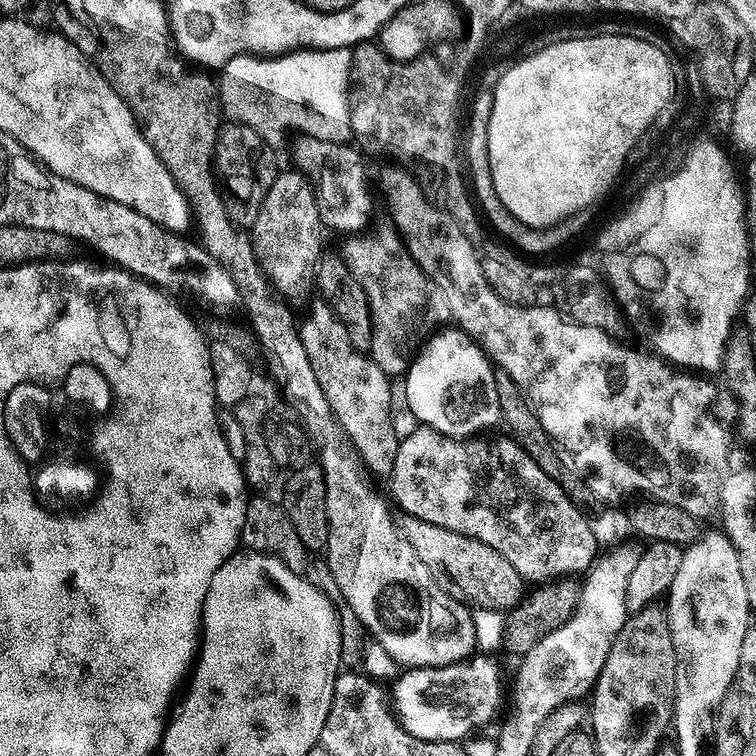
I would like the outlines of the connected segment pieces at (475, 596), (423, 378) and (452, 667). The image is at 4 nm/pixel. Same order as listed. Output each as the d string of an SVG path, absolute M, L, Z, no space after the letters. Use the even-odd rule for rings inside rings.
M401 515L398 520L400 533L414 546L414 554L422 558L422 566L456 600L476 608L512 610L525 599L526 581L524 577L502 558L496 550L490 550L484 542L466 538L457 532L422 522L413 516Z
M448 326L437 330L424 341L412 365L402 377L407 408L420 426L433 428L444 436L472 438L501 423L494 364L467 332Z
M473 655L467 662L459 664L447 664L437 668L409 668L402 672L396 685L390 688L390 703L396 713L400 725L414 738L423 740L451 740L453 742L464 742L471 732L484 728L500 712L500 703L505 703L504 676L500 673L500 664L491 660L491 655Z

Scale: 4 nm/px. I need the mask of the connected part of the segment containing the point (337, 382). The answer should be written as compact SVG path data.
M323 299L313 302L308 317L299 321L298 331L302 346L306 346L306 358L314 366L318 386L322 386L322 394L326 394L326 402L347 443L369 473L391 477L401 438L395 432L390 377L372 361L371 355L359 352L350 342L346 326L336 317L331 304Z

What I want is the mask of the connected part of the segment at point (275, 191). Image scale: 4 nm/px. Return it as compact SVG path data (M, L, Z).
M299 170L292 172L277 171L274 178L274 186L266 194L262 202L262 210L258 210L258 218L252 223L250 235L254 254L267 274L268 280L272 283L279 295L295 302L299 296L308 292L308 287L313 287L314 277L318 271L322 249L320 249L320 220L322 213L319 204L316 203L316 191L312 189L312 183L307 176Z

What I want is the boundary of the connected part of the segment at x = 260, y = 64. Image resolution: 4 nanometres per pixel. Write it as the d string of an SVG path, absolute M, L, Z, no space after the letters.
M344 47L292 49L270 57L236 55L220 69L221 109L233 123L250 126L273 148L285 142L290 128L319 141L347 143L353 137L348 98L351 68L352 51Z

